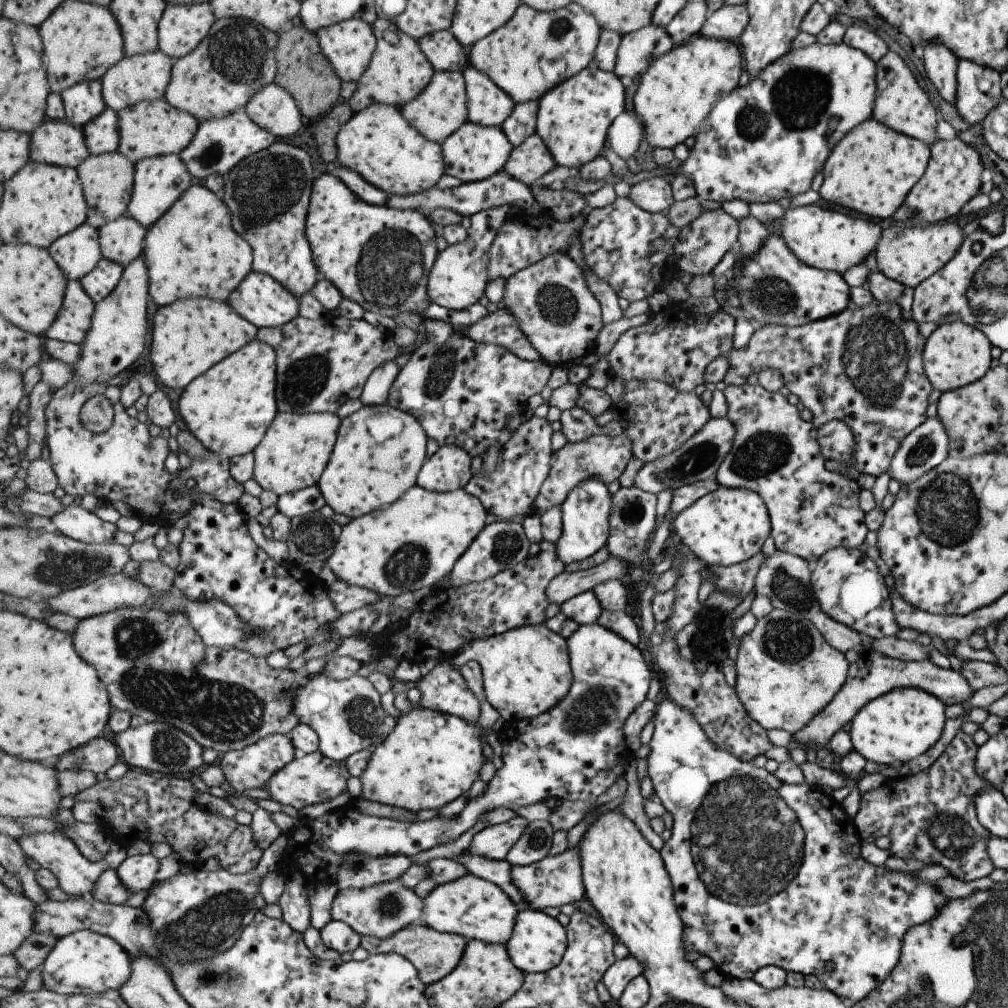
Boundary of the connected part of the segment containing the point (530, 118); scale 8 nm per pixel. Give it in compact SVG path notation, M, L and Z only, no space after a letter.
M540 102L517 103L513 114L503 122L502 130L508 135L512 146L520 146L536 134L537 114L540 114Z

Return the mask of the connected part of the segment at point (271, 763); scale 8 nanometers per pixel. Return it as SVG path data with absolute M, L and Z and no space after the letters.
M273 734L263 738L261 741L239 751L230 751L223 755L220 762L220 768L223 770L230 786L241 793L245 790L265 789L269 780L279 772L285 769L299 755L296 746L287 736L283 734Z

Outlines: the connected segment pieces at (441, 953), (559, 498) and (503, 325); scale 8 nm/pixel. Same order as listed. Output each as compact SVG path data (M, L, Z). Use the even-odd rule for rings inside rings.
M425 924L423 926L413 925L403 928L397 934L393 934L391 938L385 938L385 940L375 938L375 936L365 936L362 938L362 947L370 955L395 952L407 958L417 968L417 972L419 972L424 984L429 986L448 977L457 969L457 966L460 966L465 950L468 949L468 942L469 940L465 936L441 933Z
M627 434L621 436L591 436L579 443L567 443L562 449L554 452L551 472L546 485L540 492L534 506L534 513L538 516L545 514L555 506L562 506L581 482L589 478L603 478L605 484L613 484L625 472L627 464L633 460L633 441Z
M500 307L496 312L483 316L475 324L462 326L458 329L454 328L454 330L460 330L465 336L469 336L469 338L473 338L475 342L481 342L481 344L503 346L523 360L529 360L529 362L542 360L539 352L533 348L533 344L525 336L525 332L519 328L519 322L513 316L513 312L509 312L503 307Z

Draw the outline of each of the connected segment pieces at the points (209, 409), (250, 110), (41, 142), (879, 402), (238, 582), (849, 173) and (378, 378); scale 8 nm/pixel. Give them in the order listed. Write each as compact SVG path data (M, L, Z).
M249 342L184 389L179 413L188 430L208 451L229 459L254 452L279 414L276 351L265 342Z
M276 83L259 90L245 109L247 115L278 138L289 138L303 126L296 99Z
M47 119L33 132L34 162L77 169L89 156L83 128L72 123Z
M873 299L871 304L863 308L848 306L839 314L807 322L802 326L767 324L755 329L745 348L733 349L726 355L729 370L722 382L725 387L740 386L746 383L749 374L759 373L764 367L779 370L782 386L799 399L803 408L811 412L813 418L810 422L815 429L832 419L841 420L849 426L855 440L855 470L877 477L888 472L891 458L903 438L926 420L927 396L932 387L922 368L921 352L925 340L912 319L901 318L901 308L898 304L885 304Z
M200 488L195 498L200 501L187 517L174 586L191 600L216 599L231 604L243 620L260 630L258 638L237 642L234 648L265 658L299 642L307 642L309 647L335 640L329 624L340 612L321 578L301 565L275 562L259 548L247 530L247 515L239 503L225 504L211 494L201 494Z
M869 118L857 124L849 133L841 138L840 142L831 150L822 168L823 182L819 188L820 198L827 202L833 202L837 206L849 208L857 214L885 220L891 218L901 206L909 190L923 176L929 161L929 148L923 142L898 134L887 126Z
M387 362L379 366L369 378L360 402L363 406L388 405L390 394L401 370L397 362Z

